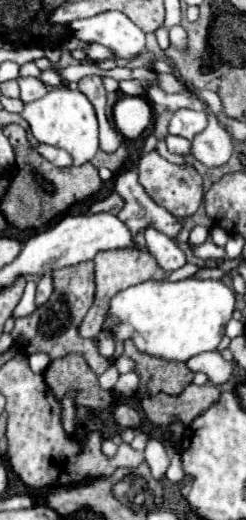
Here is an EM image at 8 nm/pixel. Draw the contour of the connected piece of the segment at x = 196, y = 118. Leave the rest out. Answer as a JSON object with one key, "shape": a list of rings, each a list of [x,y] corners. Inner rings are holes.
{"shape":[[[178,109],[170,121],[170,135],[180,135],[186,139],[194,139],[200,131],[204,131],[208,125],[204,111],[190,111],[190,109]]]}

